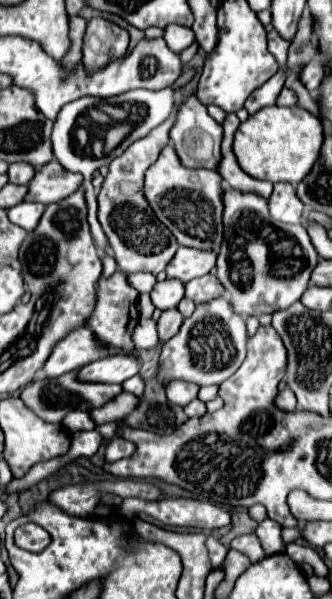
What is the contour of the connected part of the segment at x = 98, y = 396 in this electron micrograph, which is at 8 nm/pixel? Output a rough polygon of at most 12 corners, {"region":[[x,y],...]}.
{"region":[[76,371],[32,381],[20,395],[46,423],[92,411],[122,385],[80,383]]}

